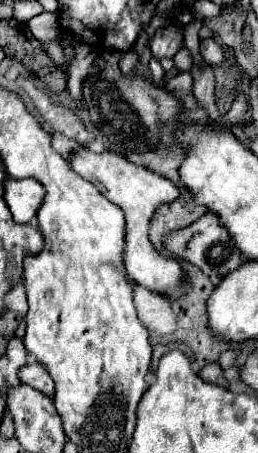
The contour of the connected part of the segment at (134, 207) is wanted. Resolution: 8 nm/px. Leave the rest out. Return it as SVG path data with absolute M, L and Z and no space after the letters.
M87 147L73 151L69 157L69 163L75 173L79 173L83 179L93 181L101 189L101 193L115 205L119 205L125 213L125 249L123 249L123 265L131 281L165 295L165 289L173 289L173 285L181 285L181 267L175 259L161 257L155 247L149 241L149 223L155 213L155 209L167 201L179 199L177 187L165 179L163 175L157 175L149 169L141 169L135 163L127 161L123 155L113 151L101 151L93 153Z

